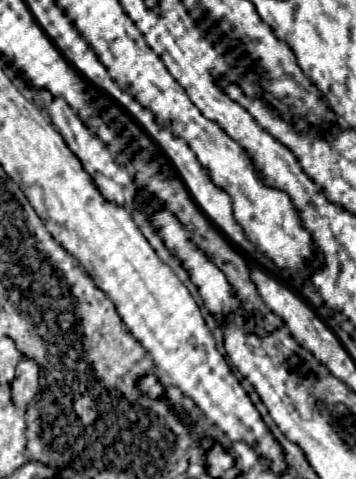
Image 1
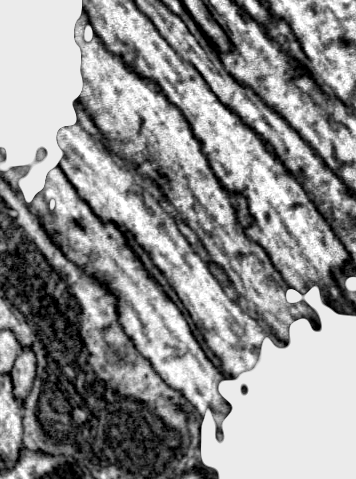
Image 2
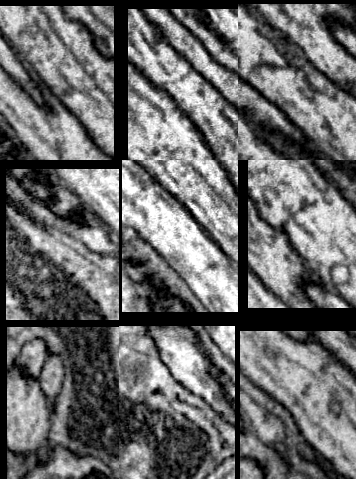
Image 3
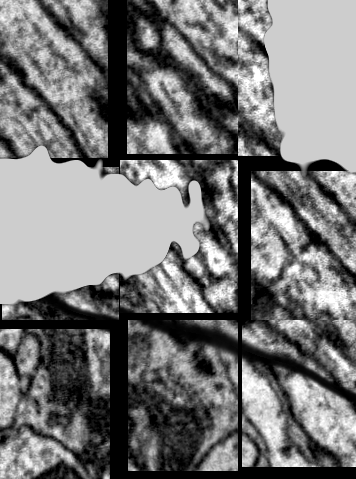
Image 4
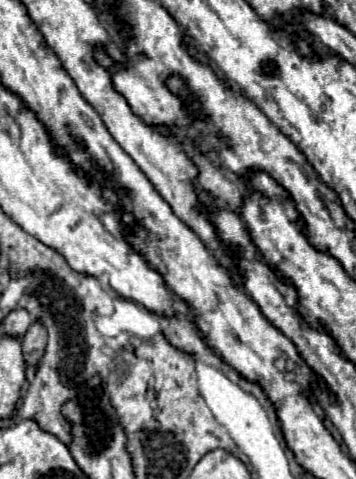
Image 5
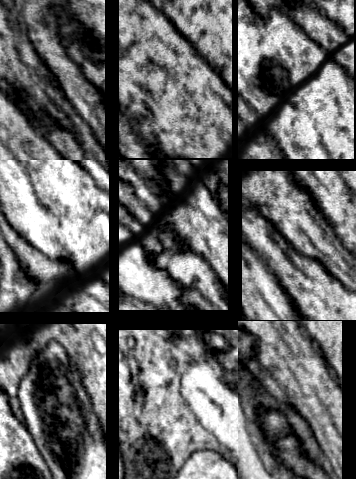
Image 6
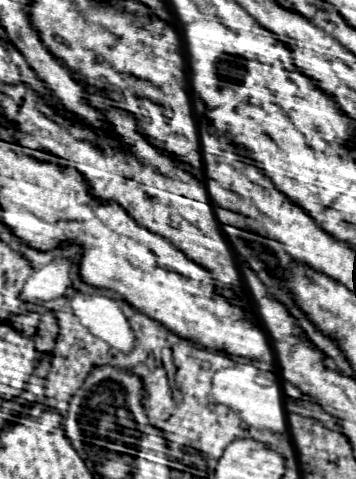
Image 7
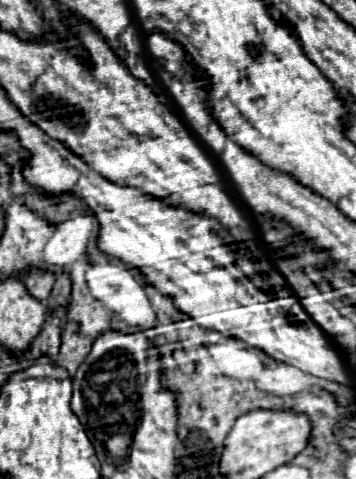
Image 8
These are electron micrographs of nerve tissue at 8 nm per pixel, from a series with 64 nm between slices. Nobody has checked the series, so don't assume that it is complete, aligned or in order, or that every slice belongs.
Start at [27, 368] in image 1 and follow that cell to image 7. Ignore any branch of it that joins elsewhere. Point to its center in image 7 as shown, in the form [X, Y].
[45, 340]

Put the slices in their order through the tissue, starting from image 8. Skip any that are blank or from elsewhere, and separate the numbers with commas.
8, 7, 6, 5, 4, 3, 2, 1

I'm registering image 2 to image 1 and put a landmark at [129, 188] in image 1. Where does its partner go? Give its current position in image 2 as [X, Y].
[120, 195]

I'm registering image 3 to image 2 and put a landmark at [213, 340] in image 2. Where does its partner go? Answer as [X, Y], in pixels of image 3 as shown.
[227, 347]

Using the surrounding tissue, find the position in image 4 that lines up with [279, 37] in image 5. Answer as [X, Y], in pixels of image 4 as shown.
[248, 32]

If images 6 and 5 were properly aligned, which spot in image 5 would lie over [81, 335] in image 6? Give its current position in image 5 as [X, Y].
[122, 351]

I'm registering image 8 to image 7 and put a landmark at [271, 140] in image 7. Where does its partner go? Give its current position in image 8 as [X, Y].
[282, 128]

